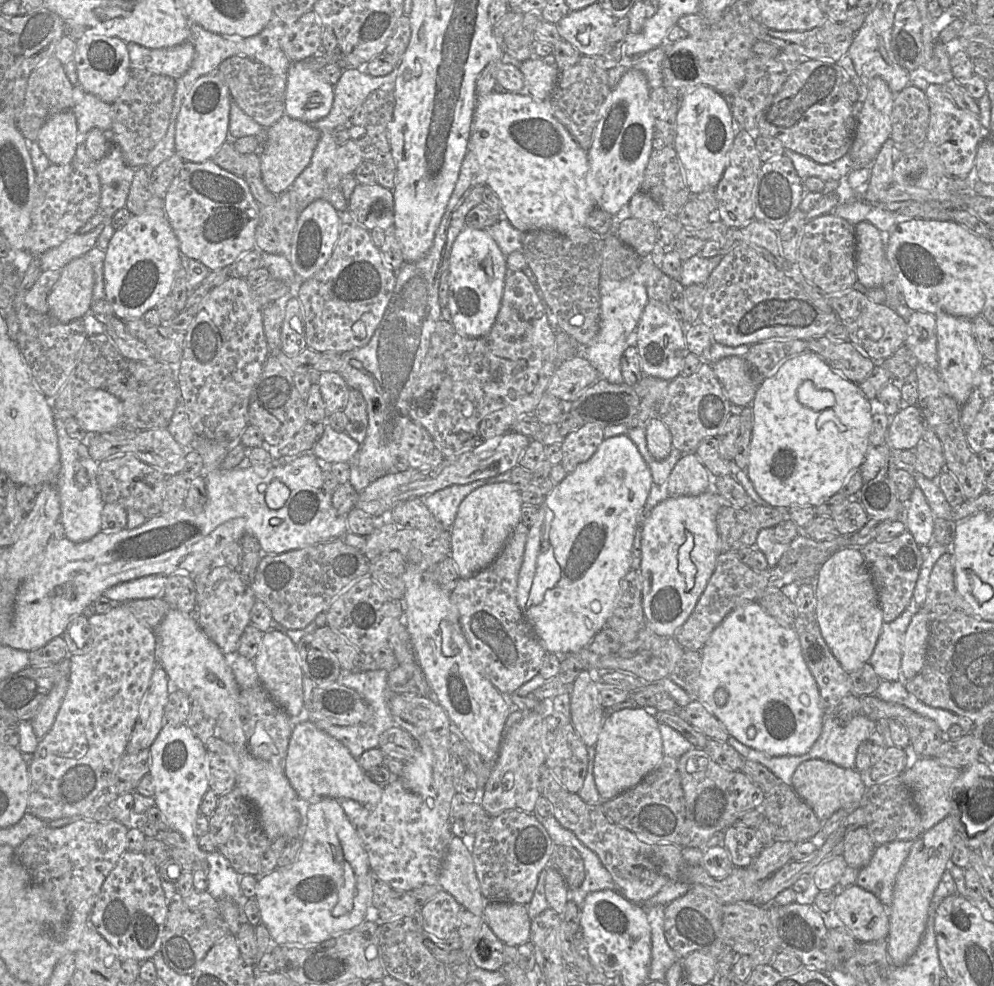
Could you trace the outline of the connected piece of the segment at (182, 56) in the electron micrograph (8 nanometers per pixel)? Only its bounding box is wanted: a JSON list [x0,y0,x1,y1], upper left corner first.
[127,39,195,80]

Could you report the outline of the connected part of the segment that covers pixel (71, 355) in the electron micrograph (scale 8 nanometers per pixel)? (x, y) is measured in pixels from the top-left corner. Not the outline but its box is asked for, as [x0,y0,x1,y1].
[17,269,88,400]

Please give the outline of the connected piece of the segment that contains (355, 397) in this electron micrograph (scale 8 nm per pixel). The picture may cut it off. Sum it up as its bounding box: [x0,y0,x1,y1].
[343,389,367,444]

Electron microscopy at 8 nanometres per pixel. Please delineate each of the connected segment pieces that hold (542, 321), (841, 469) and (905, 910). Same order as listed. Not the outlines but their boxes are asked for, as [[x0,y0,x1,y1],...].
[[407,267,556,458],[746,351,873,508],[887,815,956,967]]

